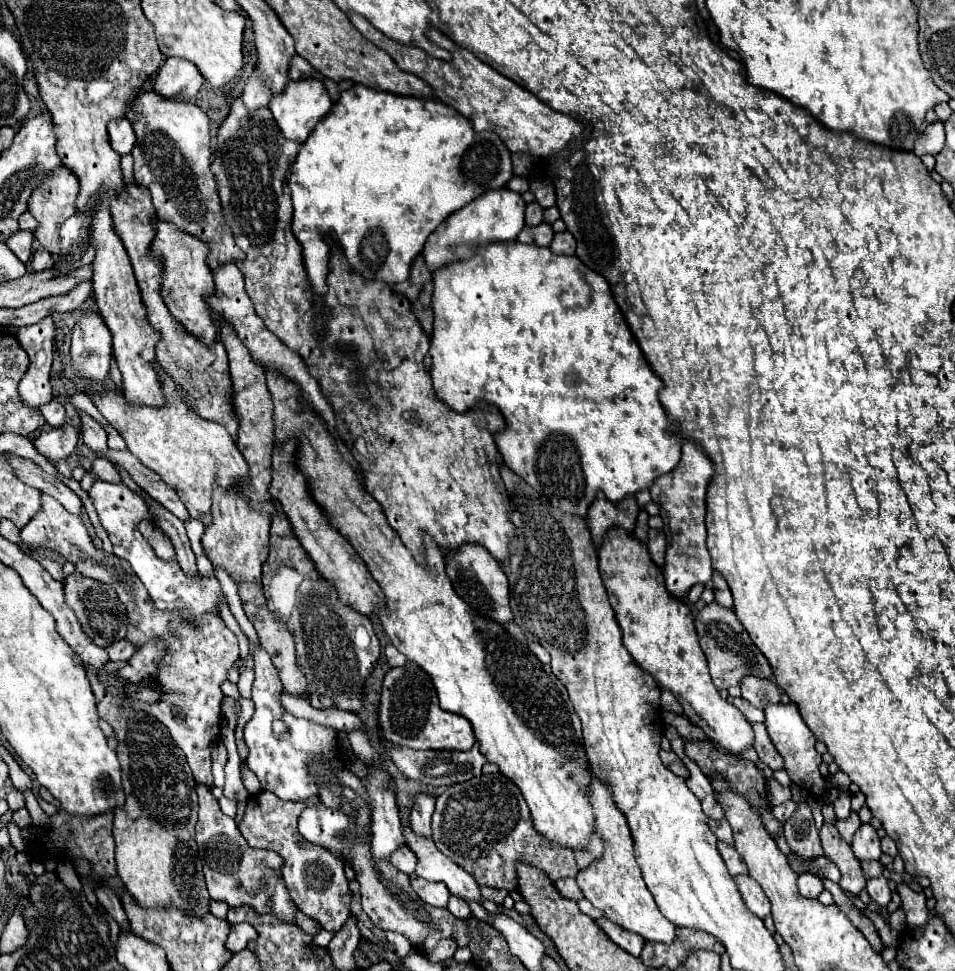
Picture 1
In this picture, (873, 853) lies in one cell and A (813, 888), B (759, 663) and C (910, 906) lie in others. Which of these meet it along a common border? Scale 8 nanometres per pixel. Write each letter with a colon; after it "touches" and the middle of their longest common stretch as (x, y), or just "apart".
A: apart
B: apart
C: apart

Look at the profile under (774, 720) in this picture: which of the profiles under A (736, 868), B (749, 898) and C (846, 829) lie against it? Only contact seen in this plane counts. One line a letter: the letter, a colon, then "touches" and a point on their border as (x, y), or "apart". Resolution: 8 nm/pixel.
A: apart
B: apart
C: apart

